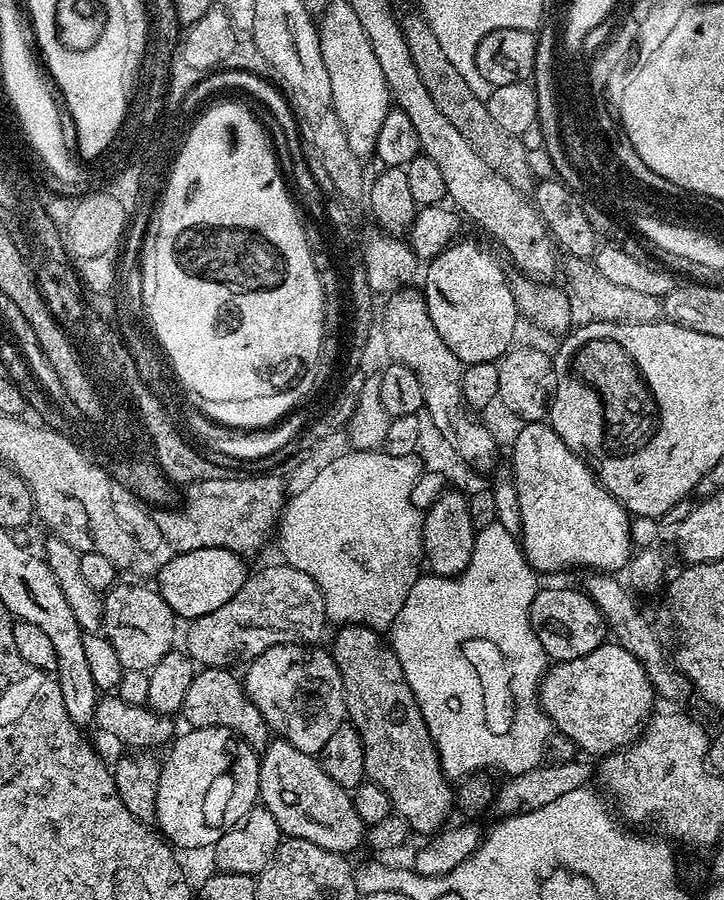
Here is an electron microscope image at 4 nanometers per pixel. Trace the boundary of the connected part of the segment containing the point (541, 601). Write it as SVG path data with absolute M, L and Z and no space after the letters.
M541 587L530 606L528 617L538 642L544 647L544 655L552 662L582 658L606 640L604 617L595 602L580 590Z

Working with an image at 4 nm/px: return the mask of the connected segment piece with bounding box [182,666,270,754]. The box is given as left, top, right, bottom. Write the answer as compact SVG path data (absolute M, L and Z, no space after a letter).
M201 667L197 671L194 682L190 682L190 690L186 690L182 717L189 729L193 728L225 728L230 730L235 736L245 740L248 745L258 754L268 749L270 739L270 729L266 718L250 702L248 695L244 693L244 686L239 675L236 676L227 667L210 668Z

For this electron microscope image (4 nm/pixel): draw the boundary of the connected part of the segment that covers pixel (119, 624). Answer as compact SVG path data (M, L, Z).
M120 582L105 593L103 602L104 634L124 669L151 671L166 653L173 651L178 618L153 587Z

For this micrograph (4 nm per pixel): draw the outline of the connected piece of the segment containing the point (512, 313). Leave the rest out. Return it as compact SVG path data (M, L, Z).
M451 243L427 266L428 273L423 273L424 288L422 295L428 306L428 313L442 336L442 342L454 350L461 364L490 364L499 361L513 347L514 337L518 331L518 311L512 285L504 272L492 261L488 252L483 252L476 244Z

